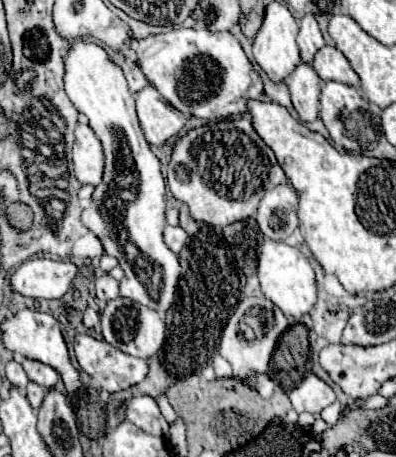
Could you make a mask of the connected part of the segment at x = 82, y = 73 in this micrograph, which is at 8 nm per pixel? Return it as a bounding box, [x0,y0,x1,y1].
[64,41,180,313]

